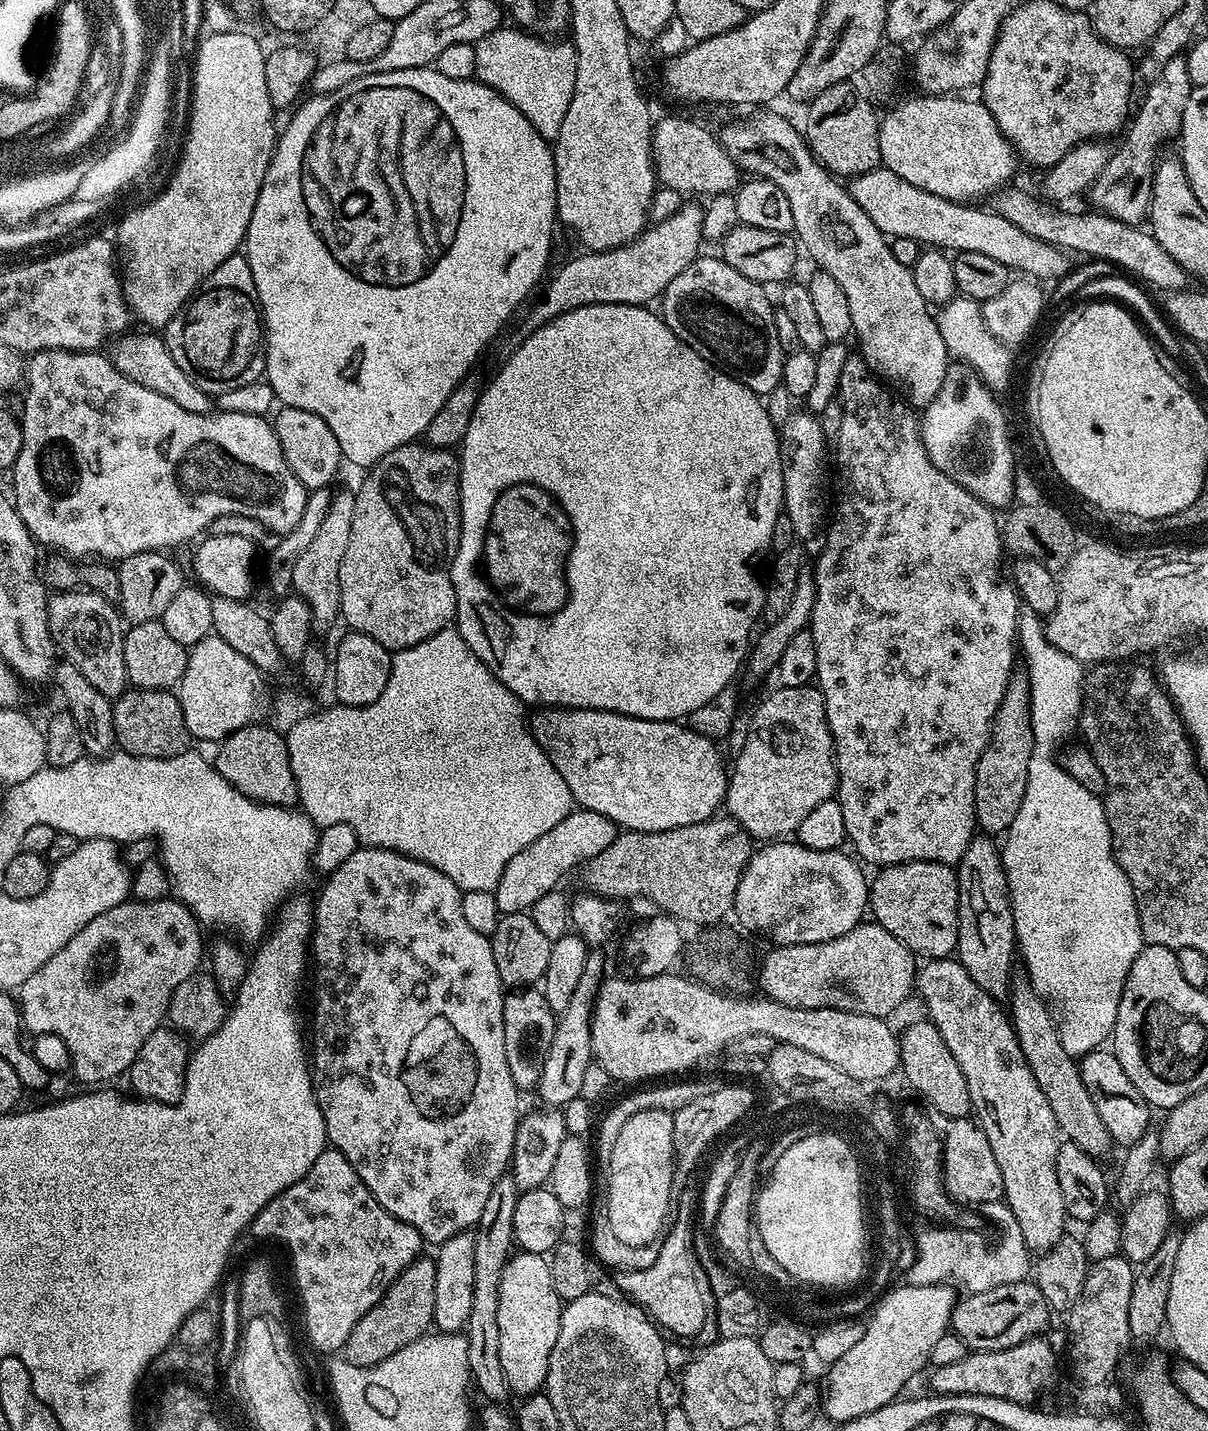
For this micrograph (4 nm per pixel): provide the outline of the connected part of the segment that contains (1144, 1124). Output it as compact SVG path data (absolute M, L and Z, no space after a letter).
M1111 1050L1088 1052L1079 1057L1078 1063L1082 1082L1085 1083L1089 1097L1093 1099L1095 1109L1109 1131L1113 1145L1129 1146L1138 1142L1150 1131L1151 1124L1148 1123L1151 1122L1154 1112L1148 1101L1142 1098L1138 1086L1134 1086L1134 1082L1126 1078L1126 1070L1122 1070L1122 1062L1118 1062L1116 1053Z

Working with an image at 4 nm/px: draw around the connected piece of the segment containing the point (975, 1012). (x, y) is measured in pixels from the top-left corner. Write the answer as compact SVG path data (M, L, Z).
M959 959L928 960L917 971L915 991L928 1007L927 1019L942 1034L954 1062L962 1066L972 1112L998 1158L1004 1200L1018 1218L1029 1253L1045 1254L1065 1235L1066 1213L1058 1187L1056 1155L1062 1143L1053 1110L1019 1048L1009 1013L966 970Z

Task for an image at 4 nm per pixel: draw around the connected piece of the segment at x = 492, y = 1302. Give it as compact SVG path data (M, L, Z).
M511 1175L501 1176L500 1181L490 1190L482 1218L474 1235L474 1294L466 1325L468 1338L468 1374L473 1385L480 1387L485 1401L504 1404L509 1399L508 1384L504 1380L502 1358L498 1358L500 1335L498 1334L498 1290L502 1282L502 1270L514 1252L514 1206L518 1202L521 1189L517 1188Z

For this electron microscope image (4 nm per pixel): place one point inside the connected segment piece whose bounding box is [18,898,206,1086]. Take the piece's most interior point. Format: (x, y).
(109, 988)

